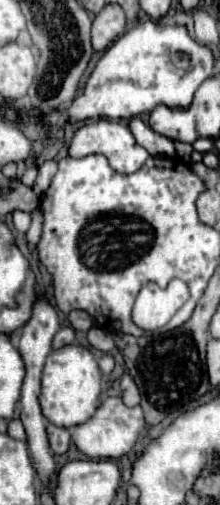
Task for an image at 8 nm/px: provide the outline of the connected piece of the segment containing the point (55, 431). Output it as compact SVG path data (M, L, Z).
M48 424L48 440L50 440L52 452L56 452L56 454L66 454L68 448L70 448L72 436L70 436L70 432L68 432L66 428Z

